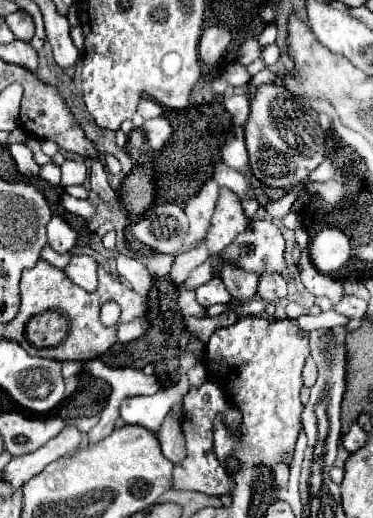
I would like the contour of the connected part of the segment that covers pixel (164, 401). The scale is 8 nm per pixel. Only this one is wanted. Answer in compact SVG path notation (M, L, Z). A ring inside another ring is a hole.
M186 377L174 387L160 389L150 397L130 397L120 407L120 417L130 425L142 425L152 433L158 433L164 417L176 401L182 401L184 393L190 389Z

